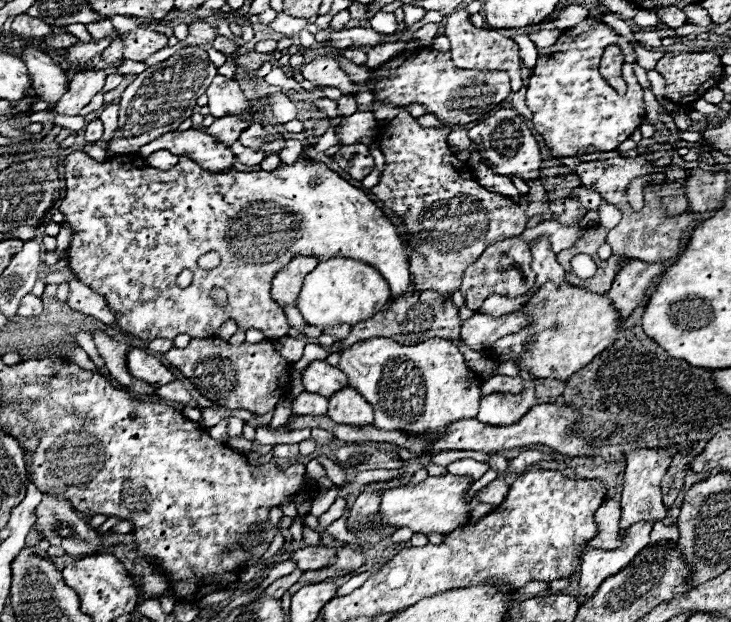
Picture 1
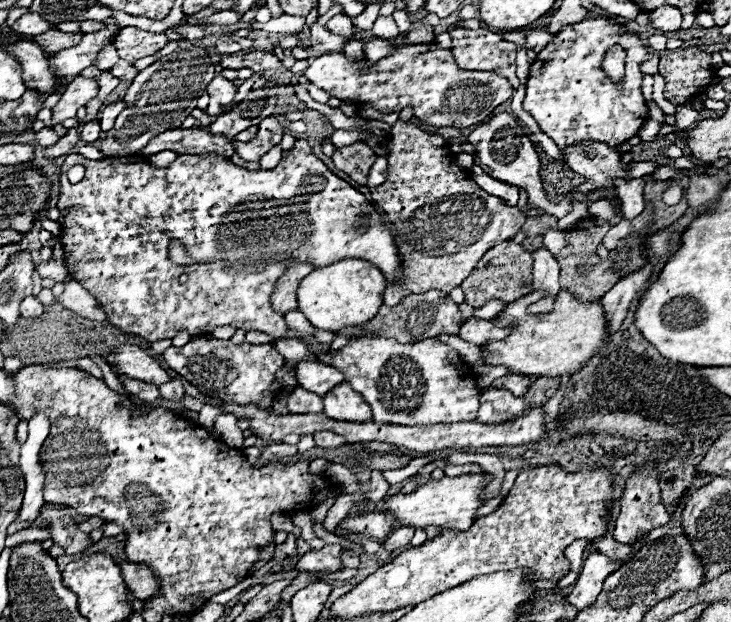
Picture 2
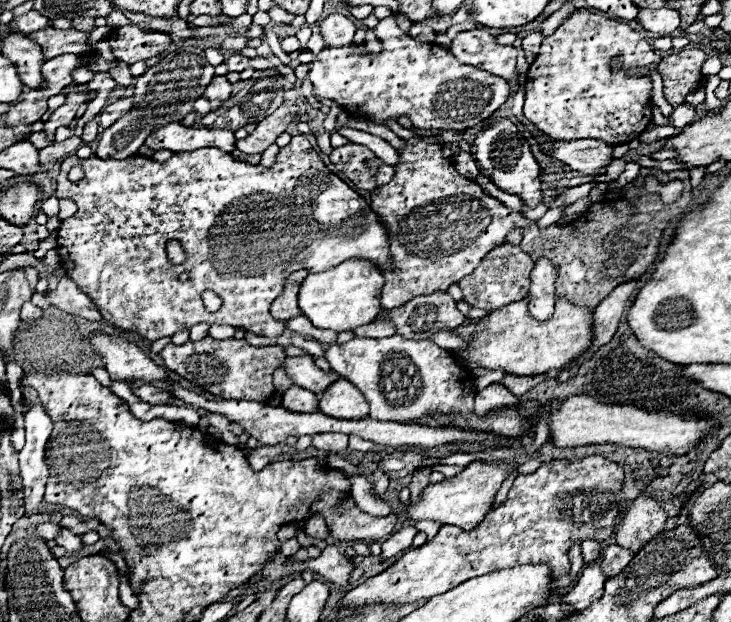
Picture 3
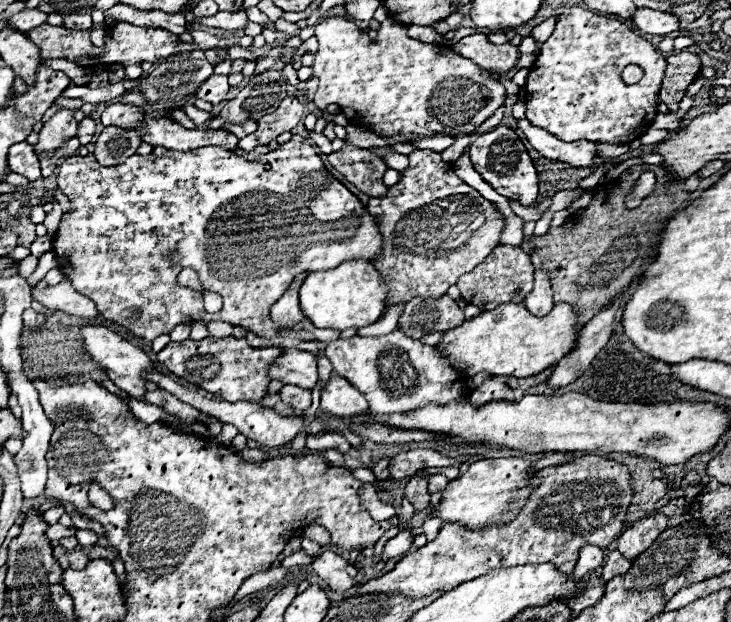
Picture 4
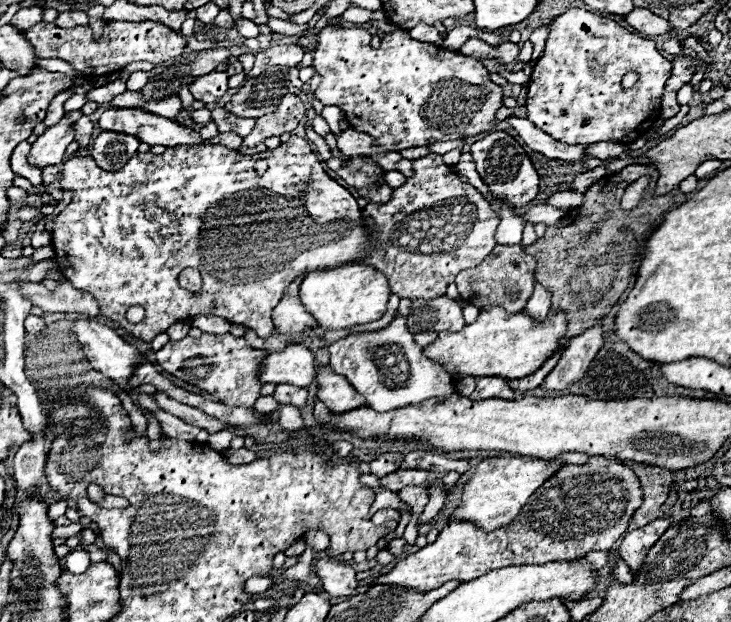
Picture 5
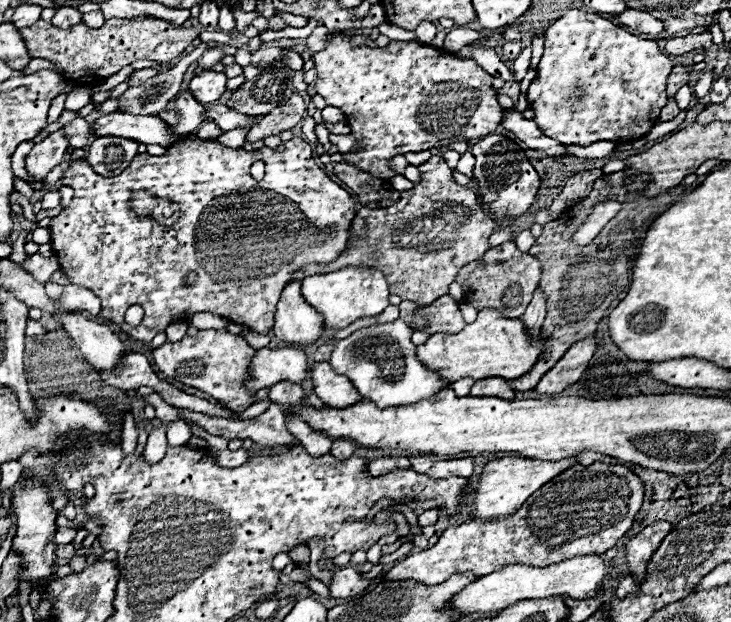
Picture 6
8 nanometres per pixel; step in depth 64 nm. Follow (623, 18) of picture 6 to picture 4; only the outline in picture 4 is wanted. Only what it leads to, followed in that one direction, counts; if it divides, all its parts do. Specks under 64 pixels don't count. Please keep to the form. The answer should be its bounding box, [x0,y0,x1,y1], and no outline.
[630,8,680,36]

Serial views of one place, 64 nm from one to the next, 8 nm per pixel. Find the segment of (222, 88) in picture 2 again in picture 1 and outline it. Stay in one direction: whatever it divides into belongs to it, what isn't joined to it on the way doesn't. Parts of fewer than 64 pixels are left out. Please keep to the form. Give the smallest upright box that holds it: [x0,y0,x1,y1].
[206,74,252,120]

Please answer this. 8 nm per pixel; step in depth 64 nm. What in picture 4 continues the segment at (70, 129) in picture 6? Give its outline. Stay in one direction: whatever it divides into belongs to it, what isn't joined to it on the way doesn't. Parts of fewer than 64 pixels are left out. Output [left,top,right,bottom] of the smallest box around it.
[78,116,94,146]

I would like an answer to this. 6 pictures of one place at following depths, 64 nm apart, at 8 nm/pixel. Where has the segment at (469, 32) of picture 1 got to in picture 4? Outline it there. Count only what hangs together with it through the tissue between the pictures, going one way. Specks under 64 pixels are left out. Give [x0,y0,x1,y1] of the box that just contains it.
[454,33,518,74]

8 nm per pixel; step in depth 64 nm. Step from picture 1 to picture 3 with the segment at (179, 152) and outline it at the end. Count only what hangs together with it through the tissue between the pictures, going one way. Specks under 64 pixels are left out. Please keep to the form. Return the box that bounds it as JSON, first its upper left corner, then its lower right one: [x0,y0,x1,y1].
[145,124,234,152]

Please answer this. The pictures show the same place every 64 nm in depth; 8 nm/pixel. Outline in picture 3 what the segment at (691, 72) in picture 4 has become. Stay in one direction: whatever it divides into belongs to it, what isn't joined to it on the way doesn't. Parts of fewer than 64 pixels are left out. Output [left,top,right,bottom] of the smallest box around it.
[658,48,706,108]

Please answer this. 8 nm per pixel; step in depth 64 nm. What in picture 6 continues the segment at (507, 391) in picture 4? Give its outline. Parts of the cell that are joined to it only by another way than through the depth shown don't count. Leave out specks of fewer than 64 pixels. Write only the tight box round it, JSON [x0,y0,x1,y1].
[470,378,514,399]

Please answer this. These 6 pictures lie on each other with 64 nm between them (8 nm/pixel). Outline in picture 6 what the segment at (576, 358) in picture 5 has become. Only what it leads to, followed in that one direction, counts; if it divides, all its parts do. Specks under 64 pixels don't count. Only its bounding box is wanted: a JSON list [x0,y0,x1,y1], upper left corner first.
[534,336,596,394]

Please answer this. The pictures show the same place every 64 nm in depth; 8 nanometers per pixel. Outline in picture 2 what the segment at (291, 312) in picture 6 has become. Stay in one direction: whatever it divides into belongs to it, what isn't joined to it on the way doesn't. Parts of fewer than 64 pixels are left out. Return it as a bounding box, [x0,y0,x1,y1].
[272,264,314,316]

